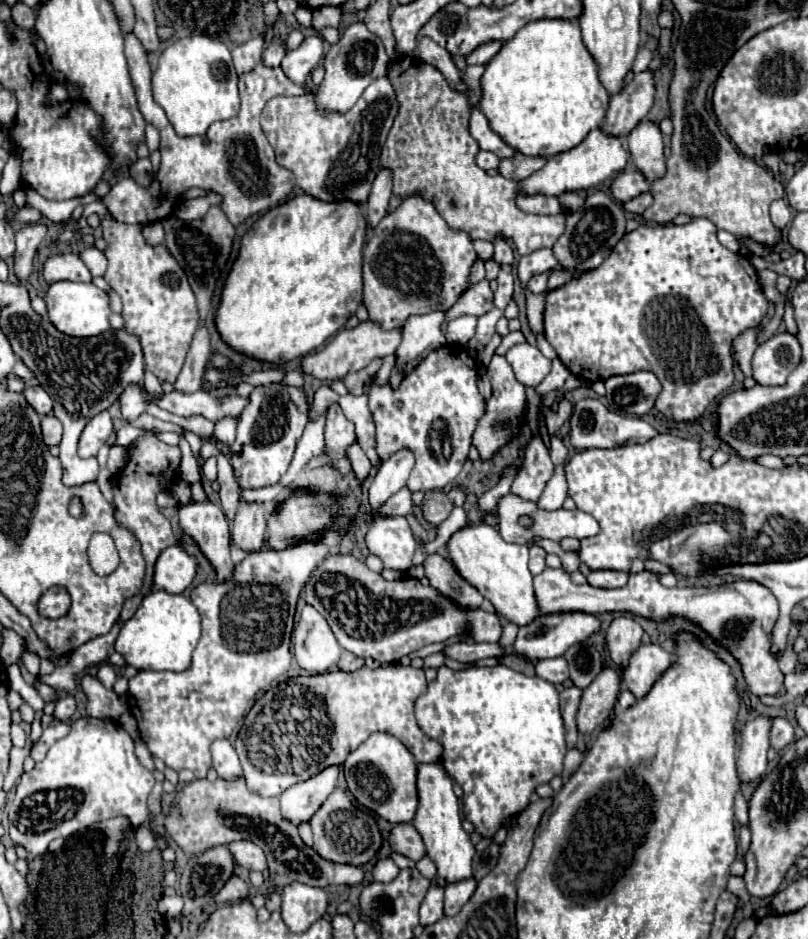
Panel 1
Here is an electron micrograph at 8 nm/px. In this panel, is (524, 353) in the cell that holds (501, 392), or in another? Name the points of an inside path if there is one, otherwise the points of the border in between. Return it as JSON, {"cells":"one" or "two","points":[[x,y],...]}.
{"cells":"two","points":[[506,356],[508,363],[510,363],[510,365],[512,366],[516,379],[520,383],[522,383],[522,385],[525,385],[525,388]]}

